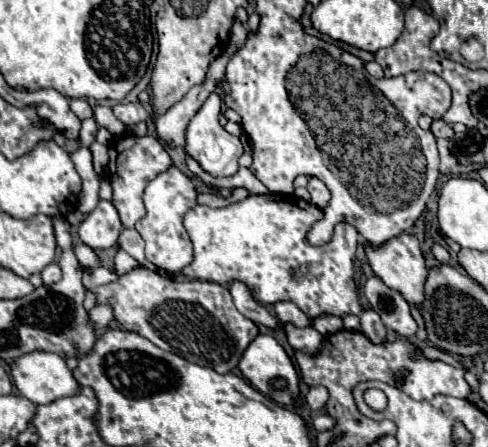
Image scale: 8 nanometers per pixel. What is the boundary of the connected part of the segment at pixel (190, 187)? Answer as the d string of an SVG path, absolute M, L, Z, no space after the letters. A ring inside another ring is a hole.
M169 167L167 171L159 173L143 193L145 203L145 217L137 221L135 229L145 241L145 257L157 267L165 269L173 275L179 275L183 267L187 267L193 261L193 243L183 227L183 217L189 209L197 205L197 189L193 181L177 167Z

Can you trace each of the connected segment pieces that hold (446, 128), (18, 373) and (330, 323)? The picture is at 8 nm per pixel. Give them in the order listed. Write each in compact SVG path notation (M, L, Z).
M437 119L437 121L431 123L431 133L433 133L435 137L443 137L443 139L453 137L453 129L451 129L451 125L445 123L445 121L441 121L441 119Z
M27 353L11 363L17 389L35 405L53 403L81 391L71 369L55 353Z
M319 317L319 319L315 319L313 327L315 327L323 337L329 337L329 335L333 335L333 333L337 333L337 331L343 329L343 321L341 321L339 317Z

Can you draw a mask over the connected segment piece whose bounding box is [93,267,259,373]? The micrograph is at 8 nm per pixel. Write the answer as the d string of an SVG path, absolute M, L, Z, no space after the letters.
M135 267L133 271L125 273L121 279L105 285L105 287L95 287L99 303L111 303L115 319L127 329L133 331L145 339L149 339L153 345L171 351L191 363L205 365L215 369L217 373L229 373L237 367L243 351L247 345L257 337L259 329L253 321L245 319L233 305L231 293L227 287L219 283L209 283L209 281L175 281L169 277L161 277L157 271L149 271L145 267Z

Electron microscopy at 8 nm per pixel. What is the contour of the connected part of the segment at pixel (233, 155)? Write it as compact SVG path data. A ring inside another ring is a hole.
M213 91L207 101L203 103L203 107L197 111L197 115L189 121L187 133L185 133L185 153L195 159L203 171L207 171L213 177L229 177L235 175L239 165L239 157L243 155L243 147L239 137L229 135L221 125L219 125L219 113L221 113L221 97Z

